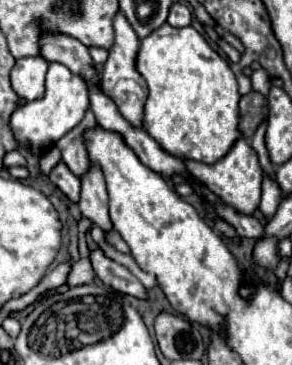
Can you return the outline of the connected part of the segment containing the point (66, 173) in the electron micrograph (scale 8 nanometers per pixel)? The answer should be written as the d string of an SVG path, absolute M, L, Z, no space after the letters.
M63 161L53 167L53 171L49 173L49 179L51 179L71 201L77 203L77 199L79 199L79 177L73 175Z

